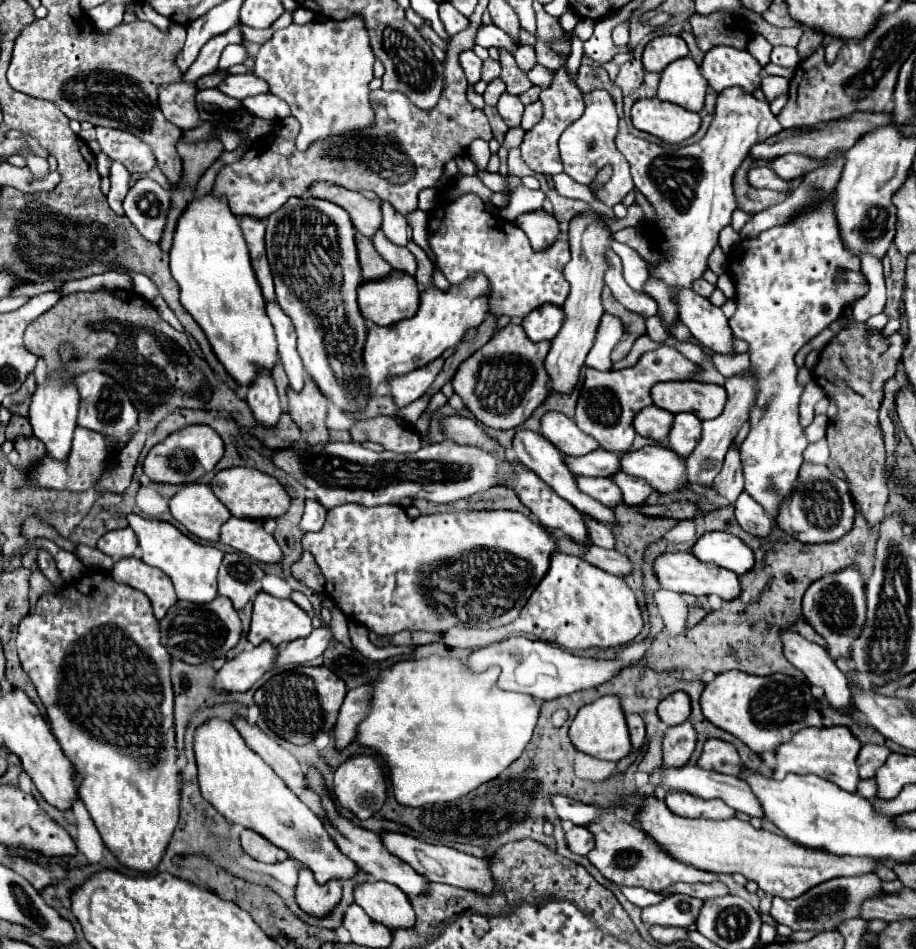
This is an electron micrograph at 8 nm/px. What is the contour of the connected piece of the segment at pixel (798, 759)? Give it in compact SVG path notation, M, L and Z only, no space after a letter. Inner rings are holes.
M834 725L834 727L806 727L800 733L796 733L790 741L778 747L776 751L776 769L774 777L782 779L788 773L798 775L818 775L826 781L836 783L840 789L848 793L856 793L860 777L856 767L856 757L860 751L860 741L852 735L852 731L846 725Z

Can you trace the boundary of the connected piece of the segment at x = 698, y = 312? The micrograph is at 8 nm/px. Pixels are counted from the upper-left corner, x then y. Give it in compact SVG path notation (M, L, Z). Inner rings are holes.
M678 289L678 297L674 297L676 305L678 305L678 313L680 313L680 321L686 323L686 327L690 329L690 333L710 351L716 353L732 353L732 329L728 327L728 319L722 313L720 307L714 307L708 299L698 297L698 293L694 293L692 289Z

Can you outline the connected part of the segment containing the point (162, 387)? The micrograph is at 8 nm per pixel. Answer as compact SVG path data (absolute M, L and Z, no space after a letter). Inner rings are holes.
M132 291L70 293L52 309L42 313L42 317L38 317L34 325L26 329L24 337L28 349L46 359L48 369L58 369L60 343L72 343L78 357L78 363L72 365L74 373L80 375L90 369L102 369L130 393L130 399L140 413L138 429L130 439L130 445L126 445L126 449L118 453L116 463L102 473L102 479L94 487L96 491L122 493L130 485L138 455L146 441L146 433L176 407L228 413L240 425L244 437L248 437L248 429L256 425L246 401L238 399L238 395L224 381L216 381L210 365L192 353L186 333L176 331L158 315L150 301L140 295L132 295Z

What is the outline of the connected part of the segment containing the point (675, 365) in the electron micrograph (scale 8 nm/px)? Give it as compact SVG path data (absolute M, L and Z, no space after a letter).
M662 345L654 351L648 351L640 357L640 361L634 367L626 367L620 371L598 371L598 369L586 369L586 385L580 391L580 399L576 403L576 425L592 435L598 445L612 453L622 453L632 447L632 441L636 437L636 431L632 427L634 415L652 405L650 389L656 383L662 381L678 381L678 379L692 379L702 369L686 359L678 349Z

